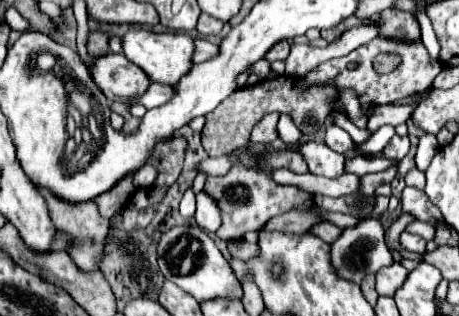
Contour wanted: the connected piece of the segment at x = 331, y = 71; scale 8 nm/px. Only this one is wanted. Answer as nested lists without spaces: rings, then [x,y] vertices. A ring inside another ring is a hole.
[[[374,38],[366,46],[356,48],[354,52],[350,52],[344,58],[334,58],[330,62],[324,62],[322,66],[316,66],[310,74],[306,74],[306,78],[300,80],[300,84],[316,84],[316,82],[324,82],[324,80],[332,78],[336,82],[338,90],[354,88],[358,92],[358,98],[362,104],[390,104],[398,98],[406,98],[410,94],[416,94],[416,92],[420,94],[424,90],[428,90],[440,70],[442,70],[440,62],[430,58],[430,54],[426,52],[422,42],[394,42],[394,40],[386,40],[386,38]],[[378,54],[398,54],[402,60],[392,72],[378,74],[372,64]],[[350,62],[356,64],[354,70],[348,68]]]

